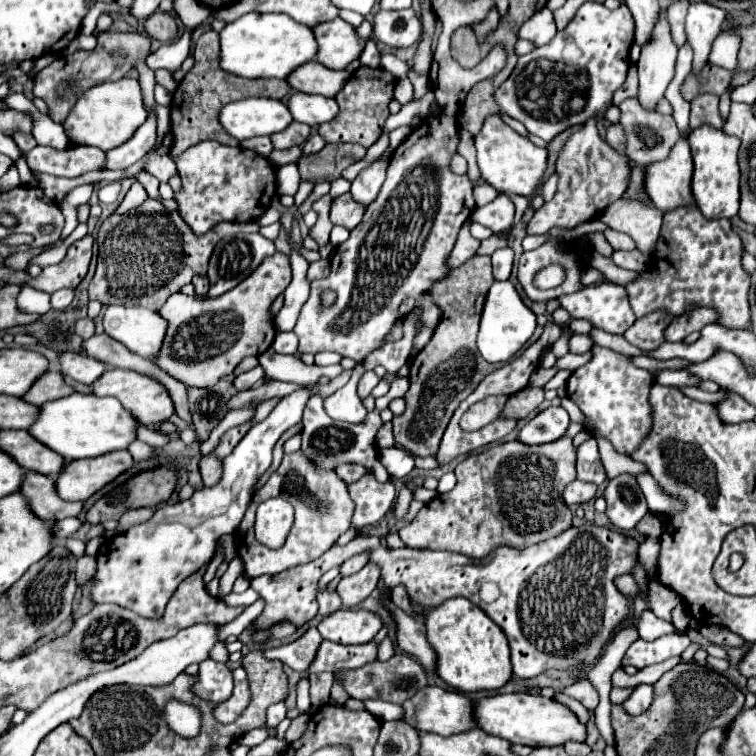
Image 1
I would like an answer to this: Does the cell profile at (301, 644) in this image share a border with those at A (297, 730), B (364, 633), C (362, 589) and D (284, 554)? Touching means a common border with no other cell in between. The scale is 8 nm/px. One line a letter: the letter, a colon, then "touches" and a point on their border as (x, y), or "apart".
A: apart
B: touches (320, 633)
C: apart
D: apart

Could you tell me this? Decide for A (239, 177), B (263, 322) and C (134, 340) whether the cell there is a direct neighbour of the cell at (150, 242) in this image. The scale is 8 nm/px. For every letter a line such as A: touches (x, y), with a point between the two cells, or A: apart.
A: touches (191, 226)
B: touches (166, 299)
C: touches (134, 306)

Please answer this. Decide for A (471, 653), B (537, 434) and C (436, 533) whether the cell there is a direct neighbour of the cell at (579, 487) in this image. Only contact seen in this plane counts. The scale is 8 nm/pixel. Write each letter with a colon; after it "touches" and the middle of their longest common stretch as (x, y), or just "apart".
A: apart
B: apart
C: touches (563, 492)

